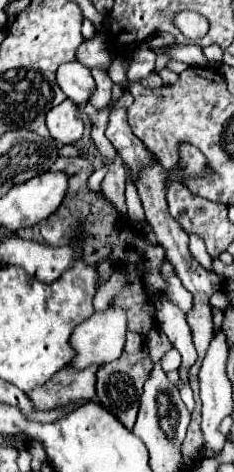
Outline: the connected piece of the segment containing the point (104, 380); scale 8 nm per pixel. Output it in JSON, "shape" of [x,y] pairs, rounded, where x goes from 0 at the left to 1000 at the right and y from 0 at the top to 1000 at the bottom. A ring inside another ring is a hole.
{"shape":[[[547,703],[538,712],[538,733],[530,746],[504,763],[444,771],[419,780],[419,809],[410,809],[410,852],[453,864],[470,877],[487,877],[530,907],[564,911],[573,894],[581,894],[581,877],[590,877],[590,860],[598,860],[598,839],[607,839],[607,818],[641,797],[650,784],[650,758],[641,746],[624,737],[624,716],[607,708],[573,708]]]}

